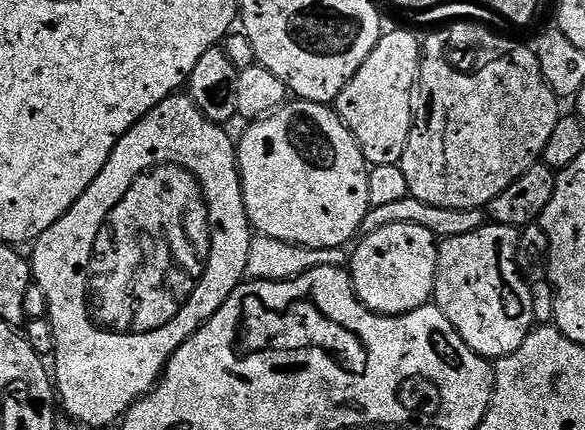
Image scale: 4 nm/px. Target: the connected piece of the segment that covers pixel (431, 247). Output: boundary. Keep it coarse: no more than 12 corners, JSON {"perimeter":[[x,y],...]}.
{"perimeter":[[393,223],[349,257],[369,311],[428,304],[439,246],[425,227]]}

